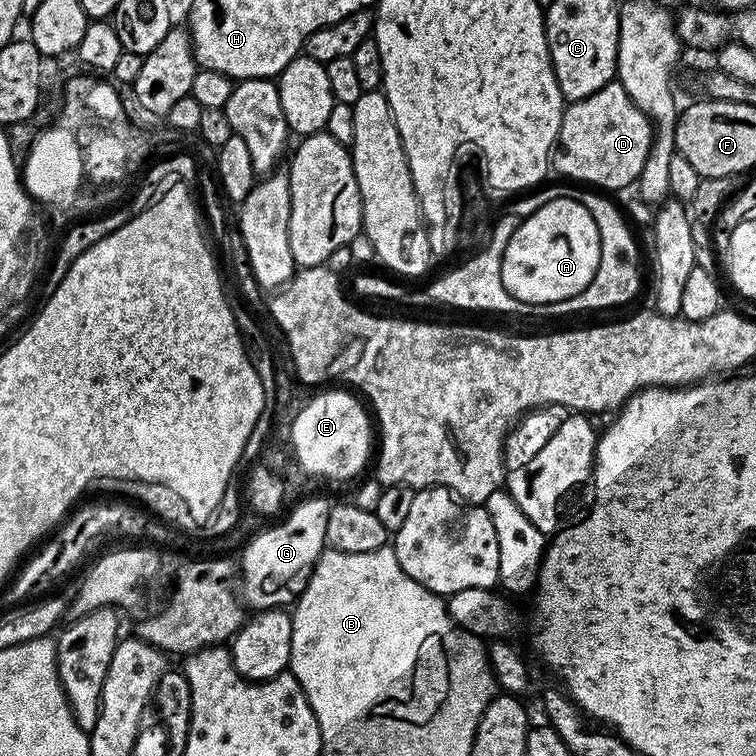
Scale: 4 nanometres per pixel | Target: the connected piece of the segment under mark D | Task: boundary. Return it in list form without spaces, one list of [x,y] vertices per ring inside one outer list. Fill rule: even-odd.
[[[619,82],[602,86],[594,94],[581,100],[571,101],[565,107],[564,117],[560,123],[558,147],[554,152],[554,168],[572,180],[581,180],[581,185],[600,188],[624,188],[627,184],[635,185],[642,174],[642,166],[646,166],[648,151],[652,145],[654,129],[648,115],[638,108],[626,94]]]

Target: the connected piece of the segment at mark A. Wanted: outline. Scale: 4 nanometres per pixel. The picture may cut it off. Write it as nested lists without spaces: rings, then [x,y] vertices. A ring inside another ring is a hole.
[[[558,194],[521,219],[510,242],[506,242],[500,267],[502,286],[506,286],[508,293],[524,304],[532,300],[560,302],[560,296],[568,296],[568,292],[576,292],[576,288],[584,288],[584,284],[588,284],[592,268],[596,268],[596,228],[592,228],[592,220],[588,220],[588,212],[584,212],[580,204],[568,204],[567,194]]]

